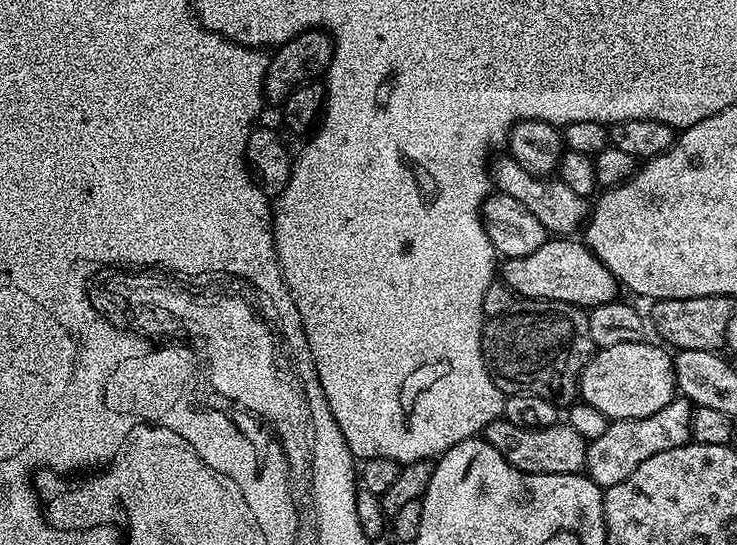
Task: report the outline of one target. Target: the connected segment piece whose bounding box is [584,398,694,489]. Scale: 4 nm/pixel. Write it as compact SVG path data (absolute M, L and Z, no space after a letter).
M673 398L666 406L662 406L662 410L646 418L611 421L606 432L588 444L588 453L584 459L586 475L601 489L609 488L622 482L622 478L634 474L634 470L638 470L646 458L654 458L654 454L662 454L662 450L674 450L689 443L692 440L693 411L692 401Z

